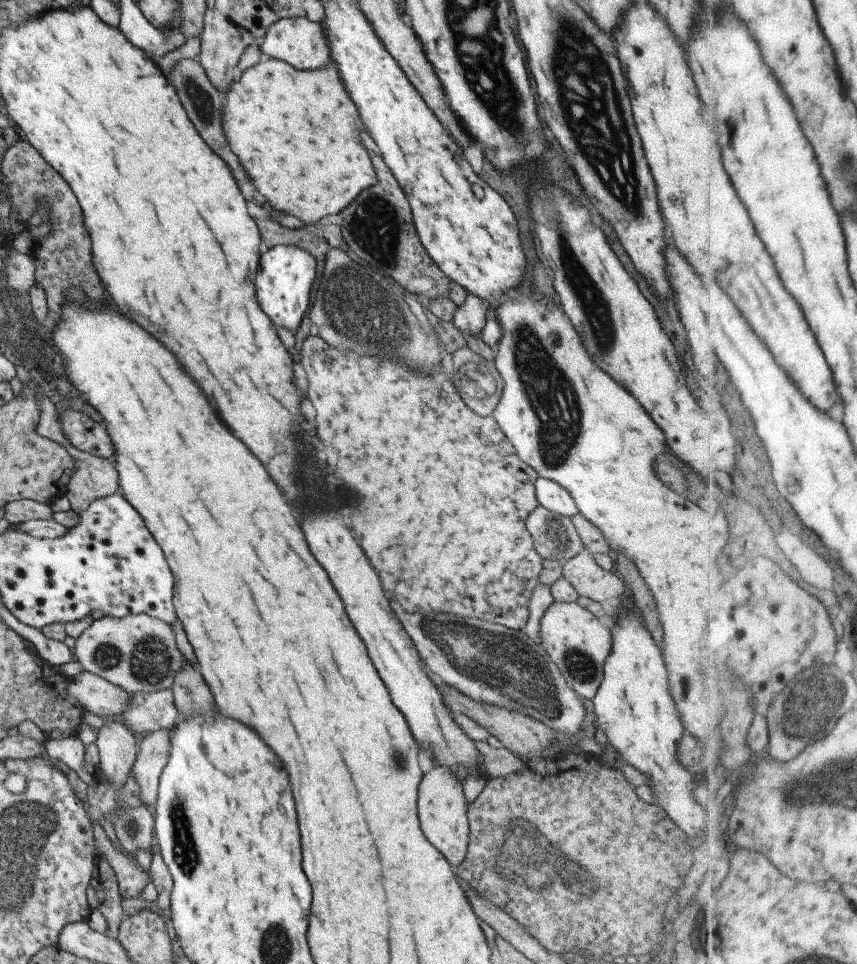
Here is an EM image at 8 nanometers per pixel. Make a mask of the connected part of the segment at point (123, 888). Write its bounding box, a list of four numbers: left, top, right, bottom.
[93,822,151,897]

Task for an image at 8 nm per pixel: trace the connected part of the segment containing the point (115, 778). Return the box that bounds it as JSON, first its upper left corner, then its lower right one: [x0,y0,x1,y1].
[97,721,138,789]

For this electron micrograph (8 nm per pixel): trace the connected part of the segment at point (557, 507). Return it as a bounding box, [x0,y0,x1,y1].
[535,476,579,518]

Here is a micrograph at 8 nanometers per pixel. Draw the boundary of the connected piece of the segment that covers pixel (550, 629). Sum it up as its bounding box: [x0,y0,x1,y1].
[539,601,610,700]

